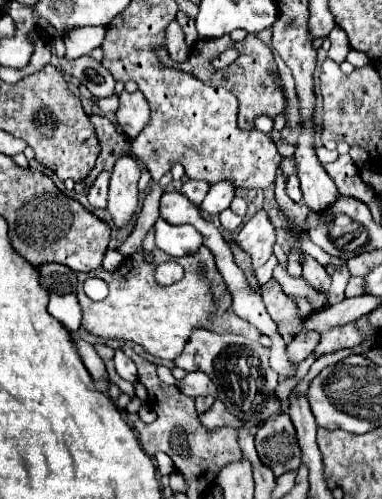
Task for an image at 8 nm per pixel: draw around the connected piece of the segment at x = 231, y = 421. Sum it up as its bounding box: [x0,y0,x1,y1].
[199,399,241,431]

